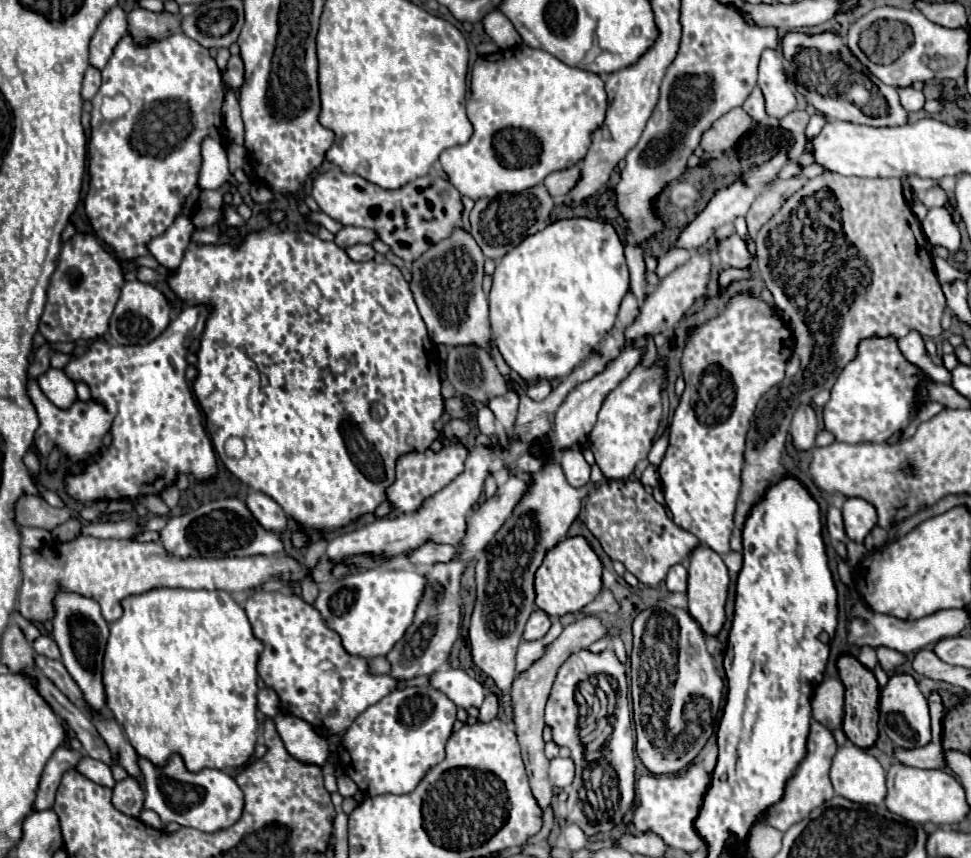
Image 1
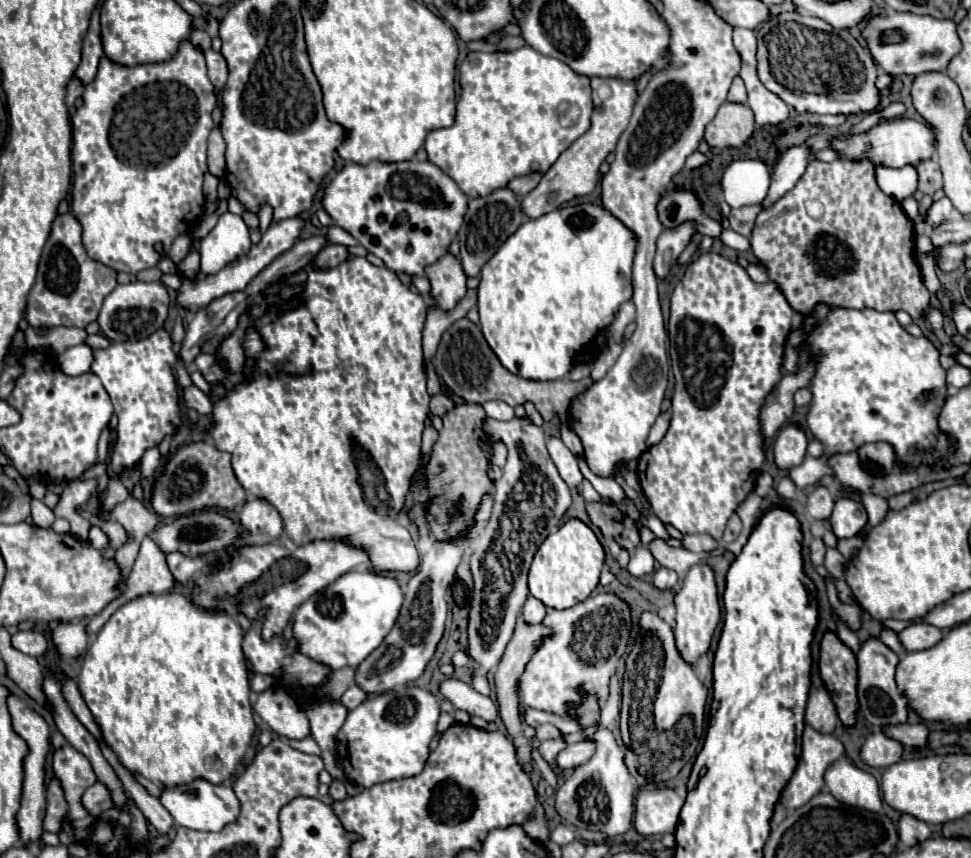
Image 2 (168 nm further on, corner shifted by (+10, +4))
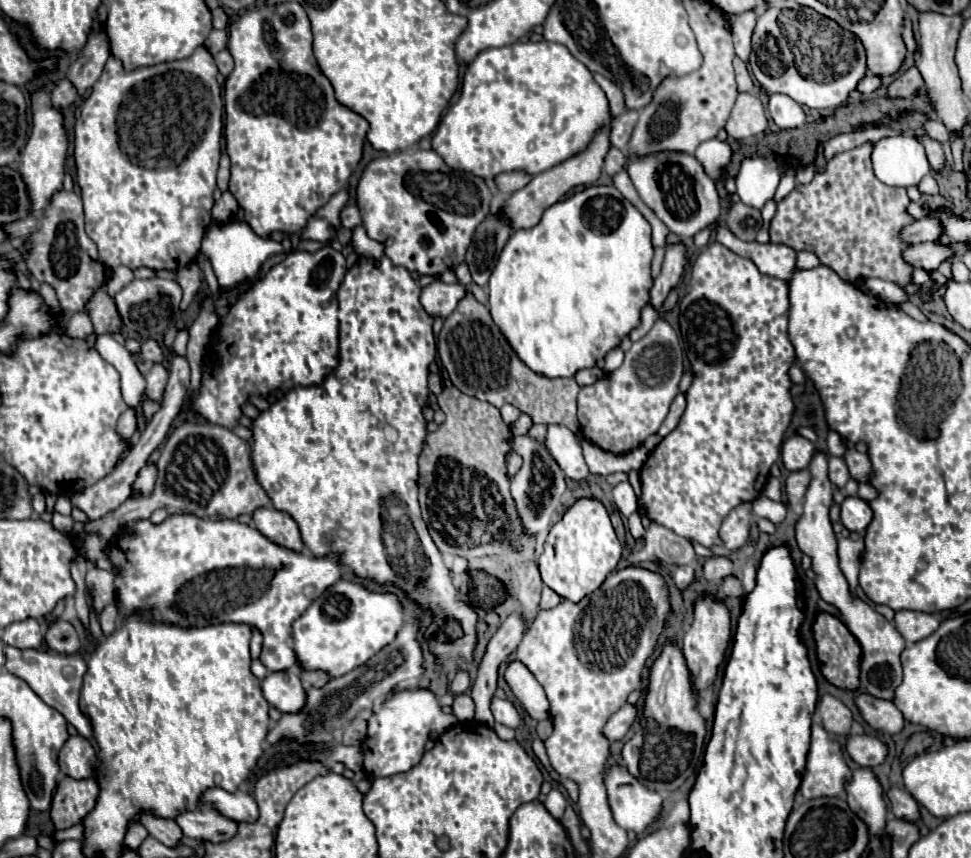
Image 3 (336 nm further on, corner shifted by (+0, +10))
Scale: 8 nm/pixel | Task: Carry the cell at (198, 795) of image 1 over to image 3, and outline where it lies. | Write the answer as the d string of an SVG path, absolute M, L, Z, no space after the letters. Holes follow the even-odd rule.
M213 787L213 789L205 791L203 803L213 805L217 811L221 811L223 815L227 815L227 817L231 817L235 821L255 823L257 817L259 817L255 799L245 791L227 793L227 791L219 789L219 787Z

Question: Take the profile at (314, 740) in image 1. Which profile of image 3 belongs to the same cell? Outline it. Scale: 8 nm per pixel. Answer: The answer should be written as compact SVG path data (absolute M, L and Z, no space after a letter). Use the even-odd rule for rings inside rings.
M297 665L285 671L271 671L261 681L263 697L281 713L297 713L305 705L305 689L301 687L301 671Z

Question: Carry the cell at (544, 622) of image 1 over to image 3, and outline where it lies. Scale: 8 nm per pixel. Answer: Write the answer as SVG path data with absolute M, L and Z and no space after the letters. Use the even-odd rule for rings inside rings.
M545 585L543 591L541 591L541 603L539 603L539 607L541 607L541 609L553 609L555 605L559 605L559 601L561 601L561 597L559 597L553 589L549 589L549 587Z

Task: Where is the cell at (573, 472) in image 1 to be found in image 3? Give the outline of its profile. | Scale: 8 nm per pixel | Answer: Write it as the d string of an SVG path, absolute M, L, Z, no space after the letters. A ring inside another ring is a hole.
M547 425L547 437L545 447L551 453L551 457L557 461L565 477L573 481L581 481L589 475L587 463L581 453L579 439L563 425Z

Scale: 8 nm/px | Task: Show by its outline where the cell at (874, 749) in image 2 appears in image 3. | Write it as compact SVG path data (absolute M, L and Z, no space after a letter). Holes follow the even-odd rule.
M849 735L845 749L859 767L881 765L887 757L887 747L877 737L869 735Z

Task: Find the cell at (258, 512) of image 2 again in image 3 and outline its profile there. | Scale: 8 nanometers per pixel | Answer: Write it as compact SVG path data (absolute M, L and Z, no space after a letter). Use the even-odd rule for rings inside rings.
M261 507L253 513L253 521L255 527L273 543L291 551L303 551L299 527L293 521L293 517L289 517L287 513L271 507Z

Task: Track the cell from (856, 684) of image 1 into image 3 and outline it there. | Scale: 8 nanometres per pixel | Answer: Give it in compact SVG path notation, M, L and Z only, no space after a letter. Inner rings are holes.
M819 611L813 621L813 639L817 645L817 659L821 661L821 673L825 679L837 687L855 691L859 687L859 661L861 661L861 647L845 627L845 623L825 611Z

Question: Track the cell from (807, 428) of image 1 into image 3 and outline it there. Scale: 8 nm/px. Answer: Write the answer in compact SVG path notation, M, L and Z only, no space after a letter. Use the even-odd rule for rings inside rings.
M799 435L789 437L781 447L781 459L783 459L783 465L787 471L807 469L813 453L815 453L813 443L807 441L805 437L799 437Z

